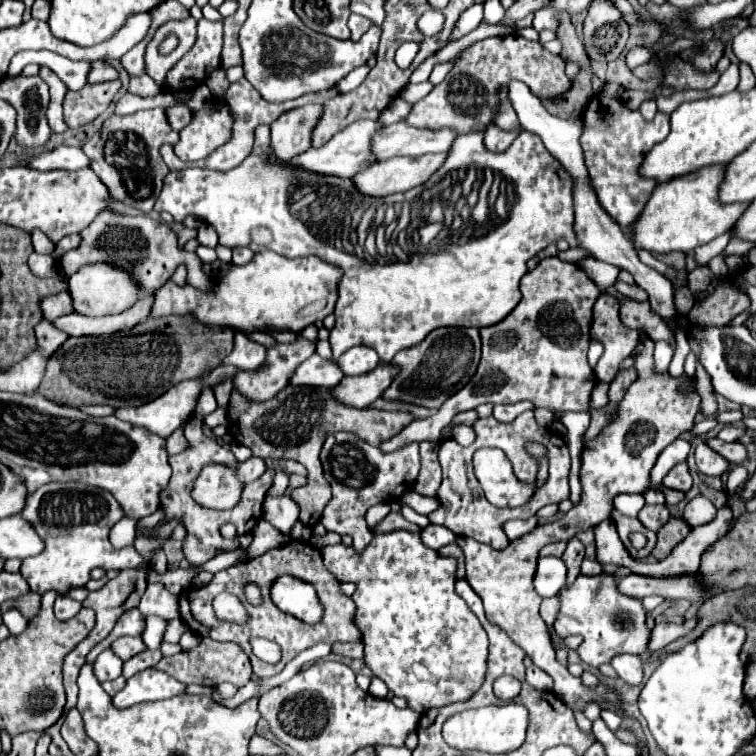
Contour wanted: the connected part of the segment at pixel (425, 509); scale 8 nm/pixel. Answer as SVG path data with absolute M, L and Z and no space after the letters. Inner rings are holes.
M408 492L408 494L404 494L402 498L400 498L400 502L402 504L406 504L406 506L410 506L410 508L414 508L418 514L424 514L424 516L428 516L430 512L434 512L436 508L438 508L438 500L436 498L432 498L432 496L422 496L422 494L418 494L418 492Z

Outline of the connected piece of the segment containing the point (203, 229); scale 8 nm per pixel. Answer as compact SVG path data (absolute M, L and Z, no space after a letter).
M202 224L202 226L198 228L198 242L204 244L204 246L214 248L214 246L218 244L218 234L216 234L216 230L214 230L210 224Z

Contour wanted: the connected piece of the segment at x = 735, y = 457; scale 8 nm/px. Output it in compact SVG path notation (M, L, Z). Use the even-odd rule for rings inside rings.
M704 438L704 442L714 450L714 452L718 452L720 456L724 456L728 462L732 462L732 464L742 464L744 462L744 458L746 458L746 448L740 444L740 442L732 442L732 444L728 444L728 442L724 442L724 440L720 440L720 438Z

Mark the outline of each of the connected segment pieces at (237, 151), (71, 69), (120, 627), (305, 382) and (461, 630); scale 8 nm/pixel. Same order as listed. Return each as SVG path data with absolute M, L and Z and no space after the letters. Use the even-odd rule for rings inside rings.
M245 77L231 84L225 94L224 103L225 106L232 112L234 116L234 134L232 134L232 140L226 144L226 146L220 146L218 150L214 150L208 158L206 158L206 168L214 168L214 170L220 170L220 172L226 172L226 170L232 170L234 166L238 166L252 150L252 142L254 142L254 126L258 124L272 124L278 116L282 116L286 110L292 110L292 108L298 108L298 106L304 106L308 102L326 102L326 98L332 98L336 96L338 90L332 88L332 90L326 90L326 92L318 92L318 94L308 94L308 96L302 96L302 98L296 98L296 100L288 100L288 102L282 102L282 104L270 104L266 102Z
M47 50L18 52L12 62L10 62L10 76L16 76L22 72L26 64L40 64L48 66L58 78L68 86L68 90L80 90L86 84L88 72L90 72L90 62L78 62L78 60L68 60Z
M135 608L131 611L124 613L114 626L111 633L106 637L104 642L100 642L98 646L94 646L88 656L86 656L86 664L92 664L102 652L111 647L112 642L119 637L125 635L140 636L145 629L146 620L142 616L141 612Z
M316 352L294 370L288 386L322 386L330 388L342 380L342 372L336 366L336 362L322 360Z
M406 530L374 536L362 556L344 544L324 546L322 558L324 566L340 582L356 584L356 592L352 594L352 600L356 602L354 624L362 632L364 662L374 676L386 682L390 692L406 698L408 708L422 714L428 708L440 708L458 700L468 700L482 686L488 656L488 636L470 606L454 592L456 558L442 556L438 550L424 546L420 534Z

